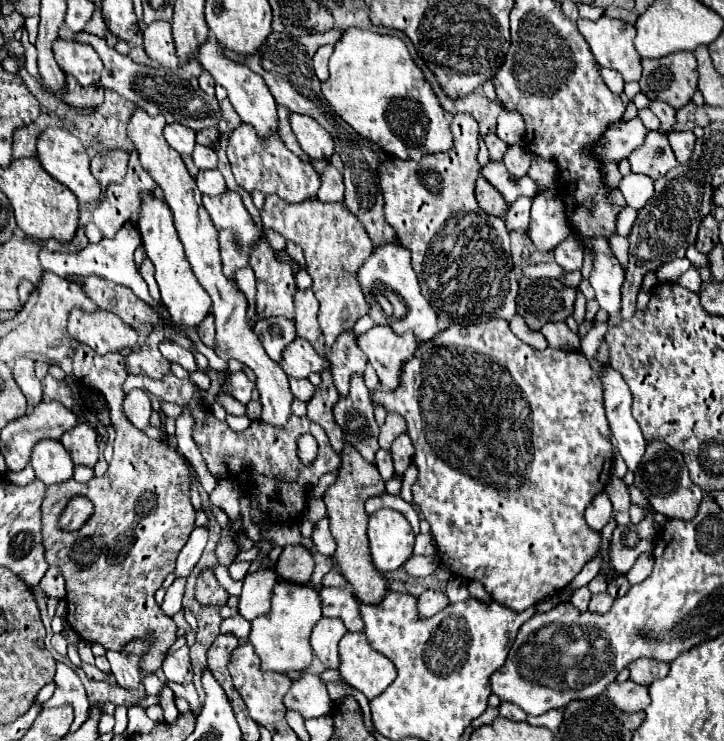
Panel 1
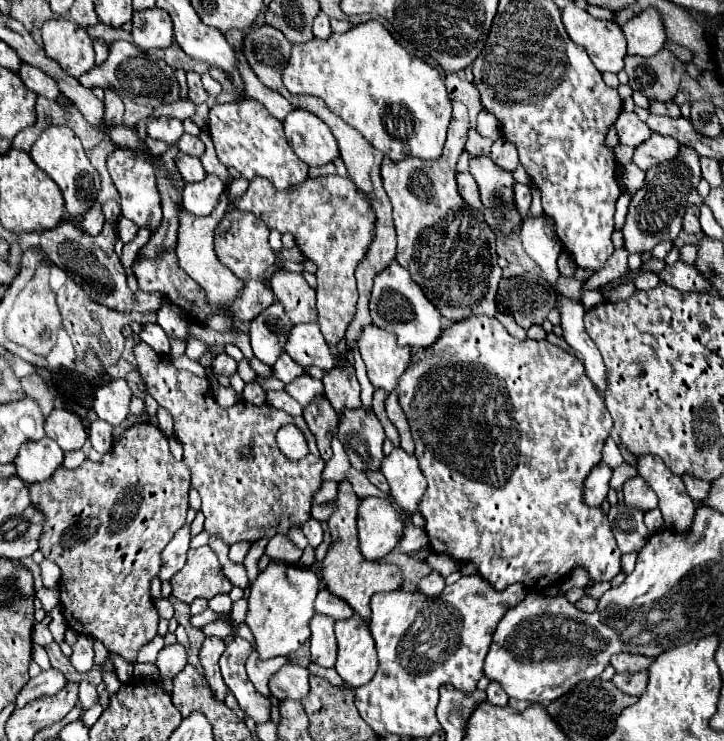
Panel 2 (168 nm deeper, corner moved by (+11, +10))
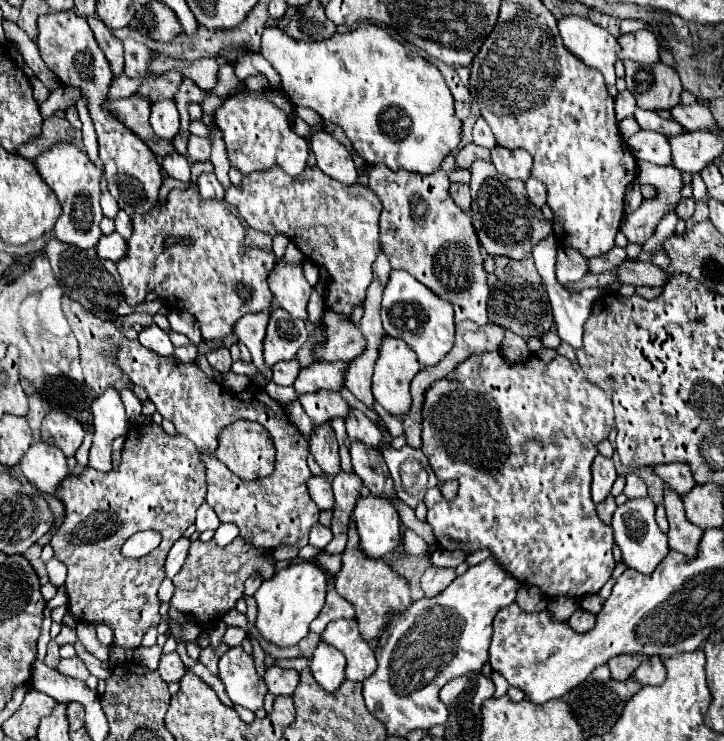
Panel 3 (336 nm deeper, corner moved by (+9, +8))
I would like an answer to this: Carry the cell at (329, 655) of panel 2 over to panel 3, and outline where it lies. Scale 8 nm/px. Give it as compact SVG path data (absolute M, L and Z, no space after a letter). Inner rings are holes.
M319 640L309 668L319 686L327 692L337 690L345 680L345 656L337 648L331 648L331 644L327 644L325 640Z

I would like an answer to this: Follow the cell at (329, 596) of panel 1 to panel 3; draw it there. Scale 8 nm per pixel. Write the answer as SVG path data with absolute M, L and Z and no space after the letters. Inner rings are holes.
M335 590L327 592L327 602L325 608L321 610L321 614L311 622L311 632L321 634L323 628L327 628L329 622L339 620L339 618L355 618L355 610L353 604L347 602L345 598L341 598Z

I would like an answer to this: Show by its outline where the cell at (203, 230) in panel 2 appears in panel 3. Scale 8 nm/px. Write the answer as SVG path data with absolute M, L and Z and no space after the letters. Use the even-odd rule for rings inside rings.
M217 127L215 132L215 141L212 146L210 161L214 165L214 173L217 179L222 183L225 190L227 190L231 185L229 178L229 170L231 166L227 158L225 145L223 144L222 134Z

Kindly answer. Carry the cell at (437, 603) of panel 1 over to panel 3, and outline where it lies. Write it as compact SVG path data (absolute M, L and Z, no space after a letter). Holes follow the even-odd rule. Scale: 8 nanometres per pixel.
M429 566L425 574L421 576L421 590L425 592L427 598L437 596L441 590L445 590L453 580L455 580L455 570L453 568L437 568Z

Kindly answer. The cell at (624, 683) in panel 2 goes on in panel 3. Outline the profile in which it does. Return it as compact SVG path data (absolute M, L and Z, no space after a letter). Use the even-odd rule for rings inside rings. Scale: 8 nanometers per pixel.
M649 658L649 662L643 662L635 674L633 680L639 680L641 686L655 686L655 684L663 684L665 680L665 668L661 658Z

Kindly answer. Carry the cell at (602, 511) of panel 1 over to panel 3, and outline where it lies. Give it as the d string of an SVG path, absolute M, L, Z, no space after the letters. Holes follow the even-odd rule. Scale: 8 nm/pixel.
M597 456L593 460L593 482L591 482L591 496L593 496L593 502L599 504L603 502L609 492L611 492L611 486L613 482L617 480L617 474L615 474L615 466L613 466L613 460L611 458L605 458L605 456Z

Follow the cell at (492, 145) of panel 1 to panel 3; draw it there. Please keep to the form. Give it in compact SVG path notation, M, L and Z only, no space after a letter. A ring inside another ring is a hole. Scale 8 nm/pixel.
M475 142L465 144L457 154L457 166L459 168L471 168L475 160L491 160L491 152L483 146L477 146Z

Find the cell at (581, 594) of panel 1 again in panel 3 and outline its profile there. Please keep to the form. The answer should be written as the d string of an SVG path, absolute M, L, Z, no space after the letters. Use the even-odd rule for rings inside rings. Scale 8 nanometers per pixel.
M595 594L595 596L585 596L585 598L581 600L581 608L583 608L583 610L589 610L589 612L593 612L593 614L597 614L597 612L601 610L601 606L603 606L603 598L601 598L599 594Z

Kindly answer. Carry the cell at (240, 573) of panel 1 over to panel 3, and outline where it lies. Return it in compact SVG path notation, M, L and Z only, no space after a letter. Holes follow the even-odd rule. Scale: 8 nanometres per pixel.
M224 524L216 530L214 540L216 544L223 548L230 544L239 535L239 529L234 524Z

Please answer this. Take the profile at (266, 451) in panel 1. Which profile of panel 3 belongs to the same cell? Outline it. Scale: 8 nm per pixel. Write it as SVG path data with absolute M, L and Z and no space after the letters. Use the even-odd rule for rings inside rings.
M123 338L117 350L117 362L135 386L147 390L149 400L157 406L157 412L175 424L177 432L189 438L203 454L207 496L205 502L215 510L221 522L235 524L239 536L257 548L273 550L281 544L303 548L309 538L311 526L317 524L319 508L309 496L307 480L311 470L307 466L309 442L289 422L283 406L269 398L265 390L249 386L241 394L213 392L211 380L197 368L197 364L183 364L175 356L155 356L155 352L143 348L137 340ZM237 420L259 422L269 430L276 450L273 474L257 480L241 480L213 454L219 446L219 432Z

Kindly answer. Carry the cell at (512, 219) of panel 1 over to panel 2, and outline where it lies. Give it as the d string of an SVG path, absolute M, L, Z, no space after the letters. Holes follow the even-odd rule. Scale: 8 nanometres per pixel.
M515 184L515 202L517 208L521 210L521 214L529 214L529 206L531 206L531 188L527 184Z

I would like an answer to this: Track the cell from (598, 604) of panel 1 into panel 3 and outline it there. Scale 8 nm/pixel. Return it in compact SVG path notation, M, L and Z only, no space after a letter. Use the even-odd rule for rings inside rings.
M579 608L577 612L571 614L571 618L567 620L567 624L575 630L575 632L587 632L587 628L595 626L595 614Z

